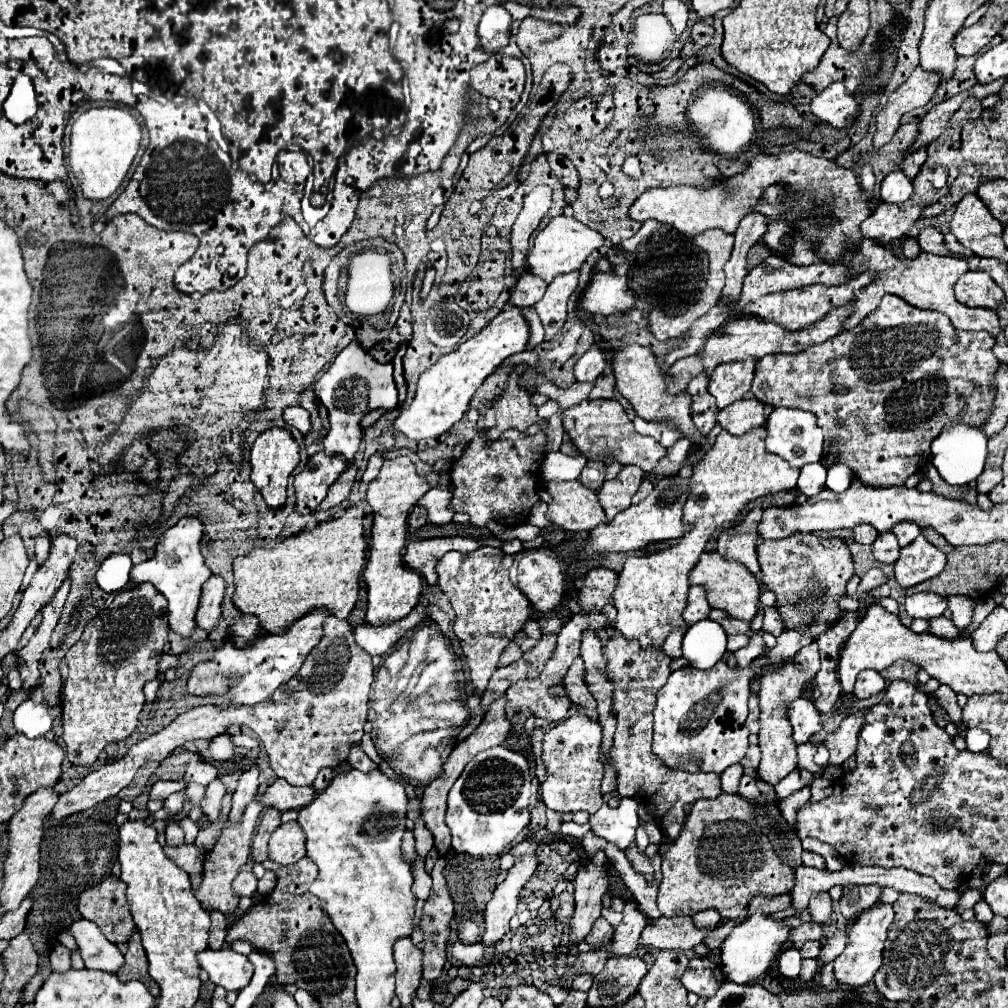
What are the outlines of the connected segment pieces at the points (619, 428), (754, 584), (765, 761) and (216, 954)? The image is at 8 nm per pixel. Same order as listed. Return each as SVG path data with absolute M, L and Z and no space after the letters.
M582 400L576 406L570 406L562 412L562 422L566 432L570 434L574 446L592 460L602 460L608 452L612 452L616 456L616 460L620 460L622 464L634 464L640 466L644 472L650 472L656 462L660 460L660 456L664 456L664 448L660 448L660 444L656 442L640 442L638 432L634 430L634 424L628 420L622 404L618 400Z
M704 552L698 560L698 564L690 570L688 574L688 582L690 584L698 584L704 586L706 590L706 600L712 608L720 608L724 612L728 612L732 618L742 618L742 620L752 620L752 616L756 614L758 606L760 606L760 592L762 586L756 580L756 576L752 572L748 572L742 564L738 562L730 562L724 560L722 556L718 556L716 552Z
M816 642L800 648L788 662L768 666L760 674L760 750L762 760L758 766L760 778L764 778L770 784L776 784L786 774L790 774L796 768L796 742L792 738L792 726L788 720L788 704L802 694L802 686L810 682L816 672L820 670L820 658L818 658L818 646Z
M202 950L198 952L198 964L208 972L210 982L226 990L242 990L252 978L252 964L246 956L234 950Z

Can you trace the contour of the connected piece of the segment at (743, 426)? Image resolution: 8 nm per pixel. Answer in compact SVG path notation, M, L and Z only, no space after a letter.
M744 398L738 400L736 404L730 404L728 408L722 408L718 414L718 422L730 434L744 434L750 428L762 426L766 422L764 408L766 408L764 402L756 398Z

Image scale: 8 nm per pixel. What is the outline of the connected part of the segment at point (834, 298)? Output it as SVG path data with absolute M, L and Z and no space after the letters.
M862 272L860 276L852 278L848 284L842 286L826 286L826 284L814 284L808 288L796 288L796 290L784 290L784 292L774 292L774 294L766 294L760 300L756 300L754 304L748 304L748 308L744 312L738 314L754 314L760 316L762 320L774 322L786 330L800 330L804 326L810 326L818 320L822 320L828 312L850 306L856 302L856 290L862 290L864 286L868 286L872 280L876 278L876 272Z

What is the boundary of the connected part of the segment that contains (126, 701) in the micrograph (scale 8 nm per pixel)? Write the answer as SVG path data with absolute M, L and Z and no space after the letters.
M144 582L130 590L118 592L112 602L100 610L100 614L84 628L82 638L66 652L64 660L70 668L68 680L62 692L62 740L66 744L66 756L76 766L92 766L98 754L110 742L126 740L138 726L138 716L144 708L144 684L158 676L162 648L168 638L168 610L164 596L154 584Z

